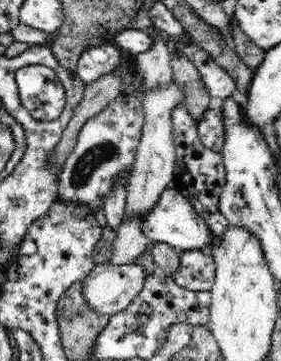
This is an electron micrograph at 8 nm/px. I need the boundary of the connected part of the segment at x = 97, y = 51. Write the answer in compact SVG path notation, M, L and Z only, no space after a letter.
M94 45L82 51L76 73L87 85L121 67L121 50L116 45Z

